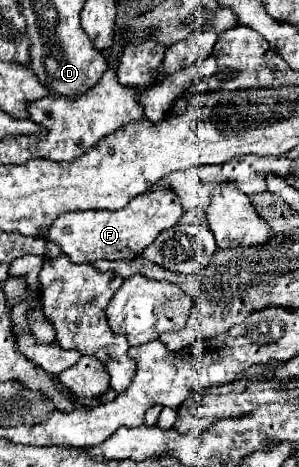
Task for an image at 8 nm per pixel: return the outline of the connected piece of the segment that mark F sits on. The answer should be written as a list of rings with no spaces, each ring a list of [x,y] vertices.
[[[161,189],[155,193],[137,195],[117,211],[73,211],[59,215],[51,229],[43,233],[47,241],[55,241],[73,263],[91,263],[97,259],[135,259],[151,241],[167,227],[173,227],[183,215],[183,207],[175,193]]]

